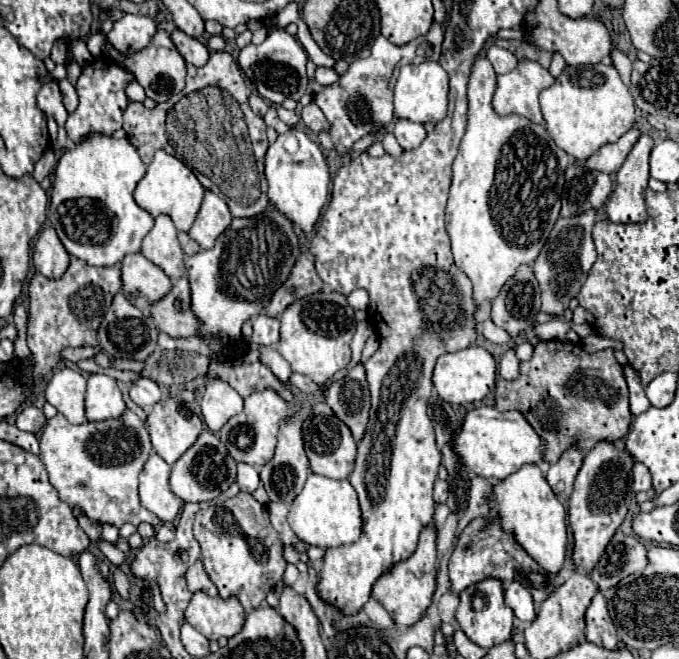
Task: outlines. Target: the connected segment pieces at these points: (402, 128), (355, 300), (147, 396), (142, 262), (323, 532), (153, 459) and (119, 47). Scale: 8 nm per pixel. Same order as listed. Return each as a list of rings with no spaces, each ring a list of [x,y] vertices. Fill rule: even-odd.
[[[397,120],[393,134],[395,134],[397,142],[405,150],[417,148],[425,140],[425,136],[427,136],[427,132],[425,132],[425,128],[421,124],[415,124],[415,122],[409,122],[409,120]]]
[[[355,290],[347,300],[355,310],[367,310],[367,306],[369,306],[369,296],[363,290]]]
[[[139,376],[133,384],[131,384],[131,390],[129,390],[129,396],[131,400],[141,406],[141,408],[149,408],[153,404],[157,404],[161,400],[161,390],[157,386],[157,382],[145,378],[145,376]]]
[[[141,252],[129,254],[121,262],[121,280],[123,294],[131,304],[141,310],[151,308],[167,292],[171,292],[171,278],[153,262],[149,262]]]
[[[309,474],[301,494],[295,498],[289,524],[293,532],[309,546],[335,548],[353,544],[361,536],[361,510],[357,502],[357,492],[349,480],[333,480],[317,474]]]
[[[151,452],[139,474],[141,504],[159,516],[165,524],[173,522],[183,506],[183,500],[179,500],[169,488],[169,472],[171,466],[157,452]]]
[[[125,14],[113,24],[113,30],[107,34],[107,42],[121,56],[133,56],[135,52],[147,48],[155,32],[155,22],[151,18],[141,14]]]

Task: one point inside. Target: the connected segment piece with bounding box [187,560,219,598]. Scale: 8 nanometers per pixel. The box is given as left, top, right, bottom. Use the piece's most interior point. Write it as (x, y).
(197, 580)

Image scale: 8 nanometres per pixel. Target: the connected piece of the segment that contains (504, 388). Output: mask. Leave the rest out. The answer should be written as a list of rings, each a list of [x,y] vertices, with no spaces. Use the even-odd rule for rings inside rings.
[[[561,340],[539,342],[535,346],[533,358],[529,362],[521,362],[519,370],[521,370],[519,378],[515,378],[511,382],[507,382],[503,378],[497,380],[495,406],[501,412],[517,410],[527,418],[527,422],[535,428],[539,438],[545,442],[543,460],[547,464],[555,464],[559,460],[559,456],[571,444],[579,444],[579,448],[583,448],[583,452],[589,452],[599,440],[617,442],[623,436],[627,436],[629,424],[633,422],[633,416],[629,412],[629,390],[625,384],[623,370],[613,356],[613,348],[587,354],[579,344],[567,344]]]

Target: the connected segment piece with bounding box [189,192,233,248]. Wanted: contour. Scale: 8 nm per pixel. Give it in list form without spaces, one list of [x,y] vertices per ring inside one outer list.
[[[205,192],[201,210],[195,218],[193,228],[189,230],[189,236],[201,246],[201,248],[213,248],[217,236],[221,236],[227,230],[227,224],[231,224],[231,212],[219,196],[213,192]]]

